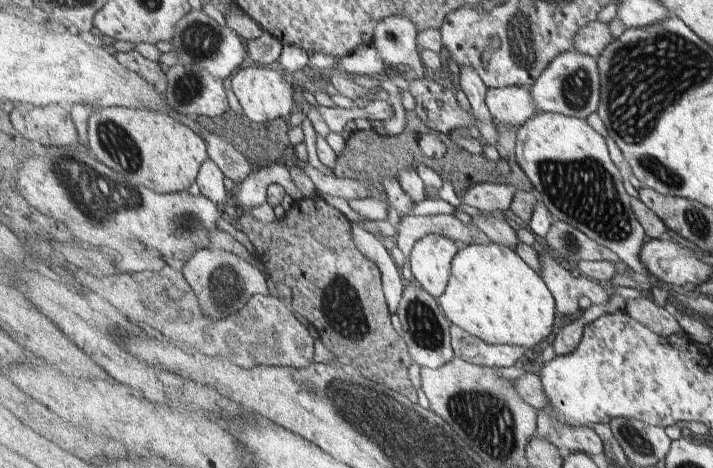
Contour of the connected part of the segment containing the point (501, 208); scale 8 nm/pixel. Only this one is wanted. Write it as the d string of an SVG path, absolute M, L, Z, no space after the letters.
M477 183L458 197L461 203L473 206L484 213L502 213L511 208L517 188L507 183Z

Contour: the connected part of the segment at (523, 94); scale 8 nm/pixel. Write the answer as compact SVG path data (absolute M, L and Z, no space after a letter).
M508 86L490 88L487 92L487 108L496 120L509 126L522 127L540 111L533 102L529 87Z

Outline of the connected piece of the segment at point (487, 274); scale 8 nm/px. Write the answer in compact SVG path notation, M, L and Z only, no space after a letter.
M493 242L471 243L462 247L453 259L448 289L437 300L451 323L458 324L487 344L511 344L523 348L535 348L545 338L551 336L557 320L556 298L544 278L535 272L515 250Z

